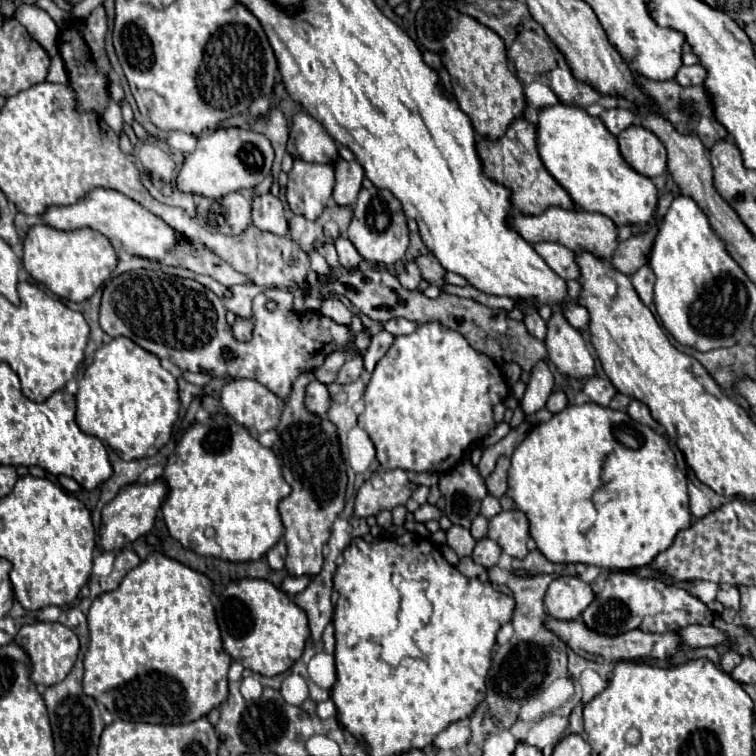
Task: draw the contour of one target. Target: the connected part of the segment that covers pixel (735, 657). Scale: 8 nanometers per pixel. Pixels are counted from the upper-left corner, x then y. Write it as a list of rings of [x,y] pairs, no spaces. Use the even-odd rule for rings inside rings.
[[[728,651],[728,653],[724,653],[724,655],[722,655],[720,667],[722,667],[722,671],[730,673],[730,671],[740,663],[740,661],[742,661],[742,657],[740,657],[736,651]]]

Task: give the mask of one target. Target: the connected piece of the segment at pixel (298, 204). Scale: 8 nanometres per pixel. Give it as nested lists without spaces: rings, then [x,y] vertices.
[[[302,159],[294,161],[288,173],[286,199],[292,213],[306,219],[316,219],[328,205],[334,189],[334,167],[320,163],[306,163]]]

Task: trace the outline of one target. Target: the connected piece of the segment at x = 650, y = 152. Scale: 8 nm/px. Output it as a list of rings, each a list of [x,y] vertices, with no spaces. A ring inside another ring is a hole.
[[[630,125],[618,135],[620,153],[626,163],[646,177],[666,171],[666,149],[662,141],[642,125]]]

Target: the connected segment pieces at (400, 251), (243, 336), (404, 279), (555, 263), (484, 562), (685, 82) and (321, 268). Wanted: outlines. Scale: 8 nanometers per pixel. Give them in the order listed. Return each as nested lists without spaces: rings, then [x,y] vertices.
[[[362,189],[354,203],[354,215],[348,227],[348,239],[356,243],[362,259],[368,263],[392,265],[400,261],[408,249],[408,225],[400,201],[386,189]]]
[[[236,317],[234,325],[232,325],[232,333],[238,341],[248,341],[252,337],[252,319],[242,319],[242,317]]]
[[[410,261],[410,263],[402,269],[402,273],[398,275],[398,279],[400,279],[400,283],[402,283],[404,287],[408,287],[408,289],[418,289],[420,283],[422,283],[422,275],[420,275],[418,265],[416,265],[414,261]]]
[[[536,243],[534,251],[556,271],[562,279],[576,279],[578,277],[578,267],[574,263],[574,253],[568,251],[560,243]]]
[[[484,537],[484,539],[480,539],[480,541],[476,543],[476,547],[474,547],[474,551],[472,551],[472,561],[488,569],[488,567],[494,567],[494,565],[498,563],[500,553],[502,553],[500,545],[498,545],[496,541]]]
[[[682,65],[682,67],[678,69],[674,81],[676,81],[678,85],[682,85],[682,87],[688,87],[688,85],[702,85],[704,77],[706,77],[706,71],[704,71],[702,65],[692,65],[692,67]]]
[[[312,251],[312,253],[308,253],[308,257],[310,257],[312,269],[314,269],[318,275],[328,275],[328,273],[330,273],[330,265],[326,263],[326,259],[324,259],[320,253]]]

